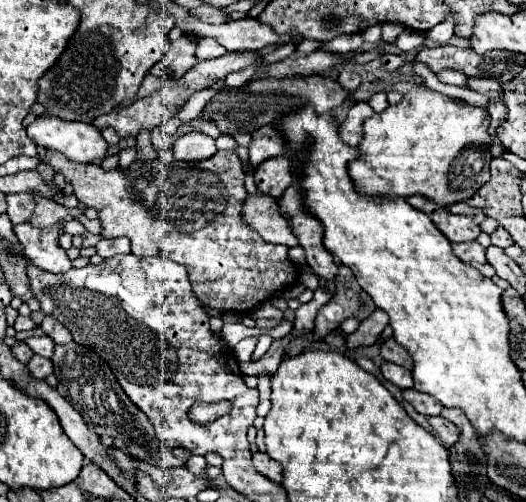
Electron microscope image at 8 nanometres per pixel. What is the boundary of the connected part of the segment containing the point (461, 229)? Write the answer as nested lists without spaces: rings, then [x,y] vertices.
[[[412,197],[408,203],[420,211],[424,211],[432,223],[452,241],[452,243],[464,243],[464,241],[474,241],[480,235],[480,227],[470,219],[470,217],[460,217],[452,215],[444,207],[436,207],[432,201],[424,197]]]

